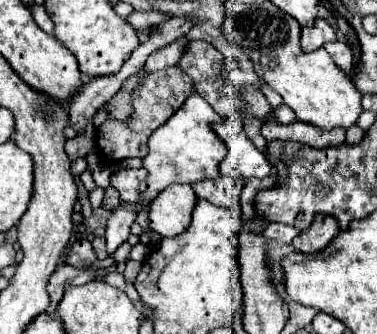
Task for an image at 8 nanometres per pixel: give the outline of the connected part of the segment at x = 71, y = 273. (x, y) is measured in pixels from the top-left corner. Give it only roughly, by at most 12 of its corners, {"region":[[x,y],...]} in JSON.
{"region":[[58,266],[48,282],[48,314],[62,300],[68,286],[94,280],[94,270],[66,270]]}

